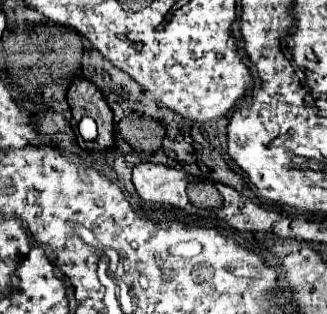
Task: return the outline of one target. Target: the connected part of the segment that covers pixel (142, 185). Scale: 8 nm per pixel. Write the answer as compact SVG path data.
M140 162L132 170L132 182L146 202L172 204L178 208L188 208L186 186L191 178L182 169L170 168L164 164Z

